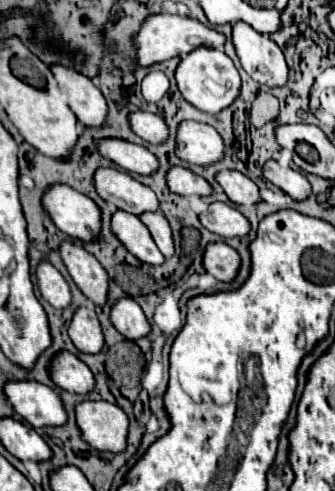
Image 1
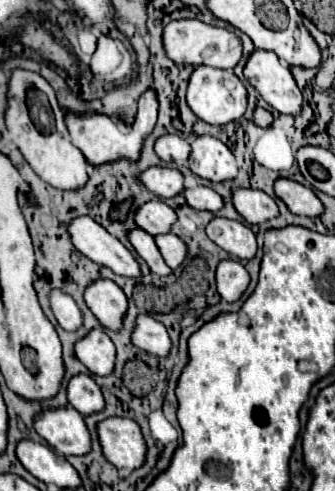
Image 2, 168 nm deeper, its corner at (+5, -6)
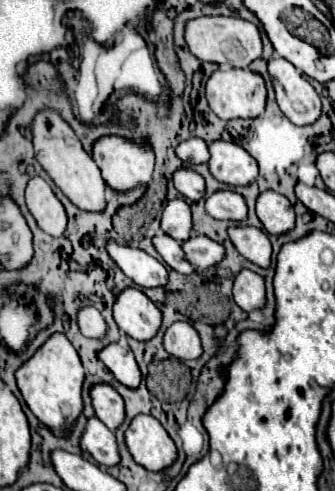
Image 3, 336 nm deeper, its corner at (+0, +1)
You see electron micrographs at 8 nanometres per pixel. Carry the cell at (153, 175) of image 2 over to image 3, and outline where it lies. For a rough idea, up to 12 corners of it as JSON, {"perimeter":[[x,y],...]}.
{"perimeter":[[176,169],[172,183],[186,199],[204,195],[204,179],[192,169]]}

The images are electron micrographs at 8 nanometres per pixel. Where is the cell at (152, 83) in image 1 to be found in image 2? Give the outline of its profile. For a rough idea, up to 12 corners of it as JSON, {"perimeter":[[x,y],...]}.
{"perimeter":[[153,90],[131,128],[105,114],[67,114],[71,142],[91,166],[139,160],[157,122]]}

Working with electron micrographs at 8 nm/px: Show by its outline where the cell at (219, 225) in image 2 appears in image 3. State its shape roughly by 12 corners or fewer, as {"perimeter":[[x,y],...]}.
{"perimeter":[[228,227],[228,237],[248,261],[270,265],[272,245],[262,229]]}

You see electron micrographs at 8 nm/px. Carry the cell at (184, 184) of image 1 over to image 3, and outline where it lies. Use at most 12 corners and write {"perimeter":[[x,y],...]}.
{"perimeter":[[214,191],[206,211],[214,219],[246,219],[244,197]]}

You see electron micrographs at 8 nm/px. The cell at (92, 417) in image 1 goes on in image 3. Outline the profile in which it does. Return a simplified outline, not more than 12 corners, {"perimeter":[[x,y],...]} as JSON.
{"perimeter":[[152,415],[124,433],[134,461],[162,471],[176,445]]}

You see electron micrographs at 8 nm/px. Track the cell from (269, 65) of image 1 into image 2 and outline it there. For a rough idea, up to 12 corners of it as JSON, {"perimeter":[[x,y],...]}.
{"perimeter":[[255,50],[245,76],[277,112],[299,116],[303,94],[273,52]]}

